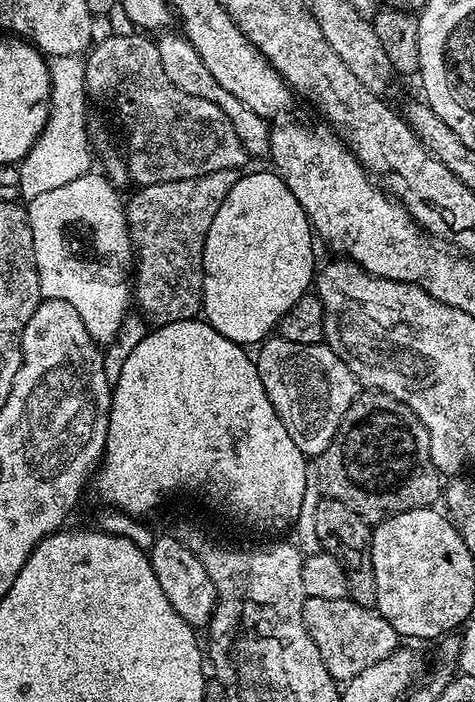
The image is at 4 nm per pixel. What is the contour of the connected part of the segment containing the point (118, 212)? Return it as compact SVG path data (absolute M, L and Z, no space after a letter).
M93 170L82 178L74 178L74 182L66 182L66 186L38 194L26 204L43 299L70 302L88 333L101 346L112 343L130 312L130 272L124 267L127 264L129 267L134 249L128 237L128 220L124 217L126 204L116 192L119 192L117 185L107 175Z

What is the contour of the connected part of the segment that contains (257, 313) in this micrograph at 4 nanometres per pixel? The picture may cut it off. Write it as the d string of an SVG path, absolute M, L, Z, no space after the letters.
M275 171L241 175L240 180L234 182L234 190L226 194L226 202L218 206L218 214L214 214L214 222L210 222L210 234L206 234L203 319L218 330L218 334L241 346L256 346L269 339L286 310L313 287L318 263L312 240L314 233L308 215Z

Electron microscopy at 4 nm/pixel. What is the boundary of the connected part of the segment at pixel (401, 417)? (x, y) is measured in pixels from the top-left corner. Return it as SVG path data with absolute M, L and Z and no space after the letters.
M364 390L357 395L356 401L346 410L342 422L338 426L336 436L330 446L315 461L314 476L320 479L320 488L329 500L346 502L354 514L358 514L369 525L375 526L380 521L390 518L394 514L402 514L406 510L430 508L442 496L442 473L434 466L430 458L430 434L426 426L398 398L385 392Z

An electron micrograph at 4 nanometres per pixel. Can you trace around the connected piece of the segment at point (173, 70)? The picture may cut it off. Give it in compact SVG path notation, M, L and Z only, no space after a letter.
M180 34L168 35L161 35L156 40L158 54L162 58L162 70L166 70L166 78L170 78L170 82L174 82L174 86L178 86L178 90L186 90L186 94L194 94L198 98L206 98L210 102L214 102L214 106L218 106L218 110L222 110L222 114L226 114L226 118L230 118L230 122L234 126L234 134L238 134L249 157L267 157L269 155L269 121L265 117L254 114L254 110L250 110L250 106L238 102L238 98L234 98L234 94L230 94L228 91L222 90L222 86L218 86L214 74L210 74L210 70L206 70L206 62L202 62L197 50L186 37Z

